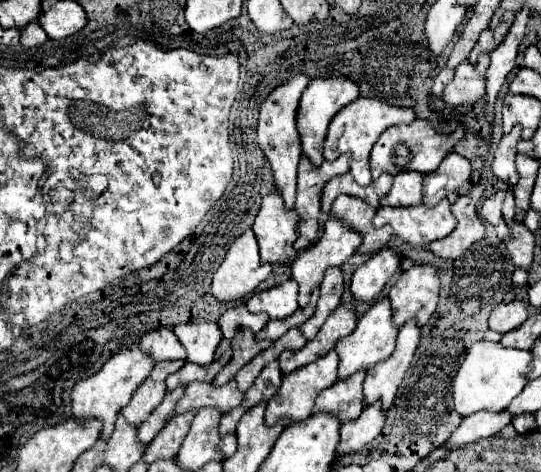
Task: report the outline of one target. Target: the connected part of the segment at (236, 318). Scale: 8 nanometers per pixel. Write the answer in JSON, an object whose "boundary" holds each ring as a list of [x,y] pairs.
{"boundary":[[[244,303],[226,309],[224,315],[218,319],[218,327],[220,327],[220,331],[222,331],[224,337],[222,337],[222,341],[220,341],[218,349],[216,349],[216,357],[214,359],[218,359],[230,347],[230,339],[236,335],[236,331],[240,327],[252,329],[254,333],[258,333],[266,323],[268,323],[268,315],[260,315],[260,313],[254,315],[254,313],[250,313],[246,309]]]}

